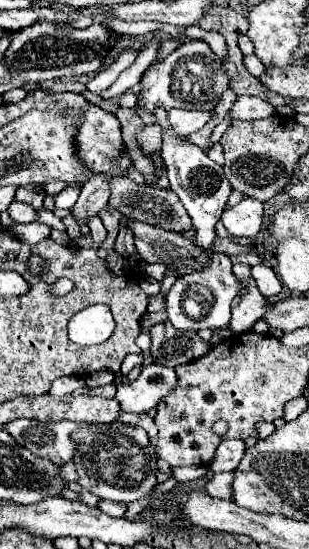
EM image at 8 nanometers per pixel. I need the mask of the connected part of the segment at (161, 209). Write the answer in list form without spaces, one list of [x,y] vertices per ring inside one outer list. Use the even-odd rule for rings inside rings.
[[[117,177],[111,185],[109,205],[115,207],[117,211],[121,211],[123,217],[131,217],[135,221],[145,221],[149,225],[155,225],[155,227],[161,227],[161,229],[167,229],[167,231],[177,231],[177,233],[191,231],[193,233],[191,219],[189,219],[185,207],[181,205],[179,197],[171,191],[165,191],[165,189],[159,189],[159,187],[153,187],[153,185],[147,185],[147,183],[137,185],[133,181],[123,181],[121,177]]]

